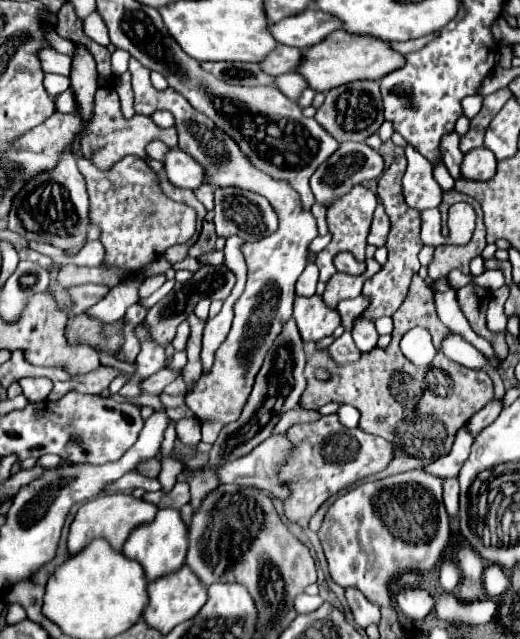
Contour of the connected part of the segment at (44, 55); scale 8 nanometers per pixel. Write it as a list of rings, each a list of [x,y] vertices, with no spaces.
[[[45,46],[39,50],[39,62],[43,72],[55,72],[55,74],[65,74],[69,76],[69,68],[71,68],[71,58],[65,54],[59,54],[55,48]]]

